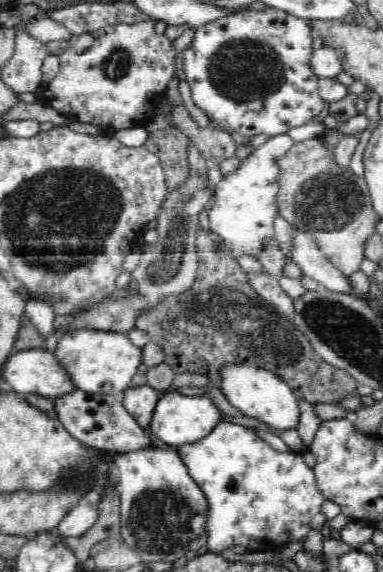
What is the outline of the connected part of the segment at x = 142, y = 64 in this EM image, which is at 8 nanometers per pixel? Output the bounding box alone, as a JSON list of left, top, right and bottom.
[36,20,176,133]

